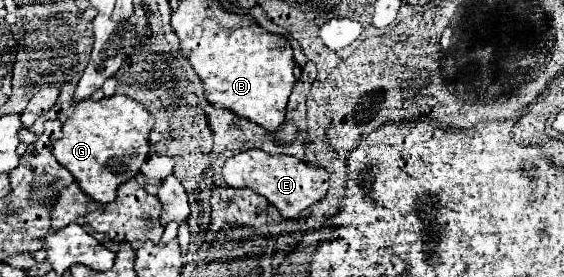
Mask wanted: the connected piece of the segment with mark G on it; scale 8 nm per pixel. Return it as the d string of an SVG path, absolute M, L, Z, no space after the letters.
M114 94L98 102L78 102L72 118L62 126L64 136L54 142L52 154L66 170L70 170L84 194L96 202L108 204L116 198L118 186L132 180L140 172L140 166L146 162L150 154L148 134L152 128L152 114L140 102L128 96Z

